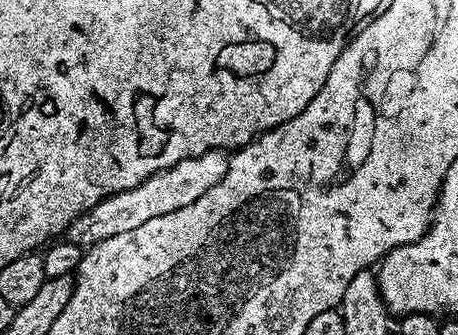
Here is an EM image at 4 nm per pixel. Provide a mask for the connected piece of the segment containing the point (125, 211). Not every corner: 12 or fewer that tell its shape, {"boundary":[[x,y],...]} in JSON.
{"boundary":[[222,151],[183,159],[67,226],[84,249],[129,233],[225,177]]}

